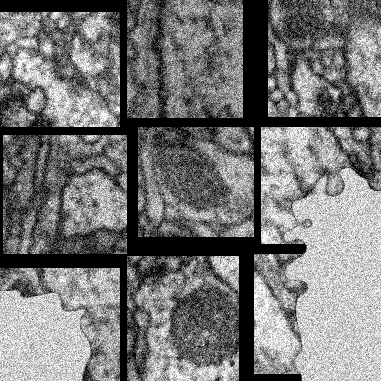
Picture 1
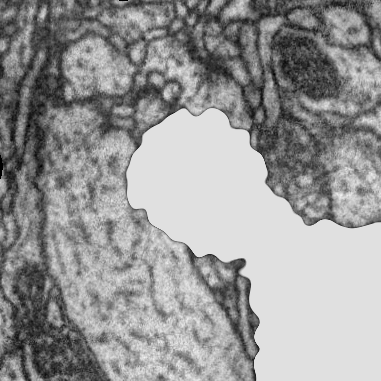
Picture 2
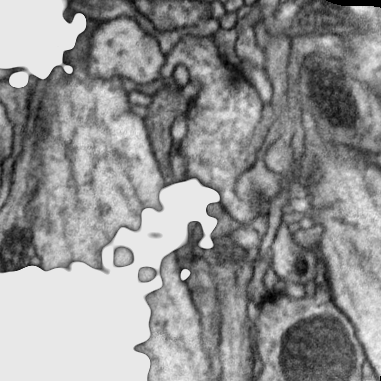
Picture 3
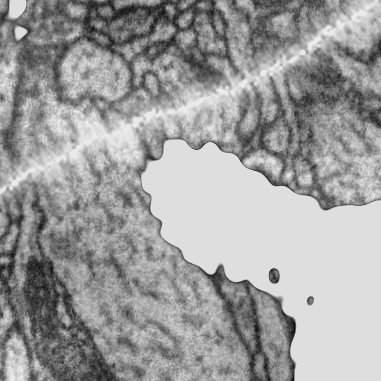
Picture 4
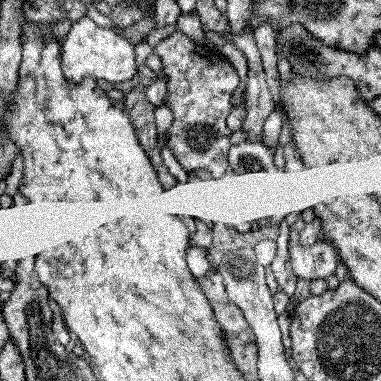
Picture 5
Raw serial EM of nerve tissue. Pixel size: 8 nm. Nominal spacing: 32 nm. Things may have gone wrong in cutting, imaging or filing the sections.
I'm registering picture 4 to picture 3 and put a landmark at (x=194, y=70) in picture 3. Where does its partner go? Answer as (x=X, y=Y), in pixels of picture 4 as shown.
(x=163, y=76)

